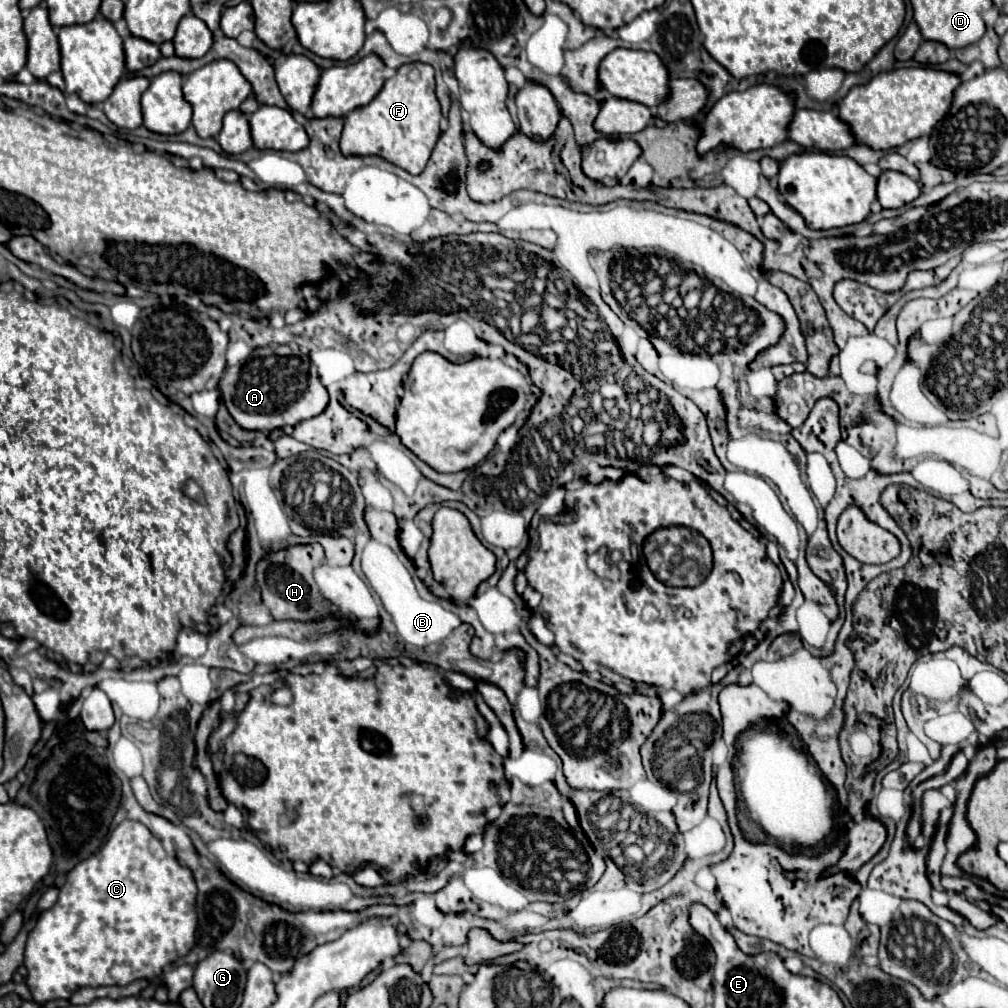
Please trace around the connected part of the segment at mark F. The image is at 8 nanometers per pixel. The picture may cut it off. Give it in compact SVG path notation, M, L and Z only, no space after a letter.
M423 62L405 64L383 84L381 92L369 104L347 114L341 136L341 152L345 156L375 154L411 174L419 174L423 172L441 134L441 116L441 106L435 96L433 68Z

